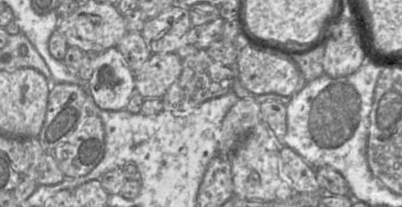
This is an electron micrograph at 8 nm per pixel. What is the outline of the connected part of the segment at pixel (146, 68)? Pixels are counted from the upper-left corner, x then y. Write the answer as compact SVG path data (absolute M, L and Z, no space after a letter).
M154 53L135 74L135 92L144 98L162 98L182 71L182 59L175 53Z

